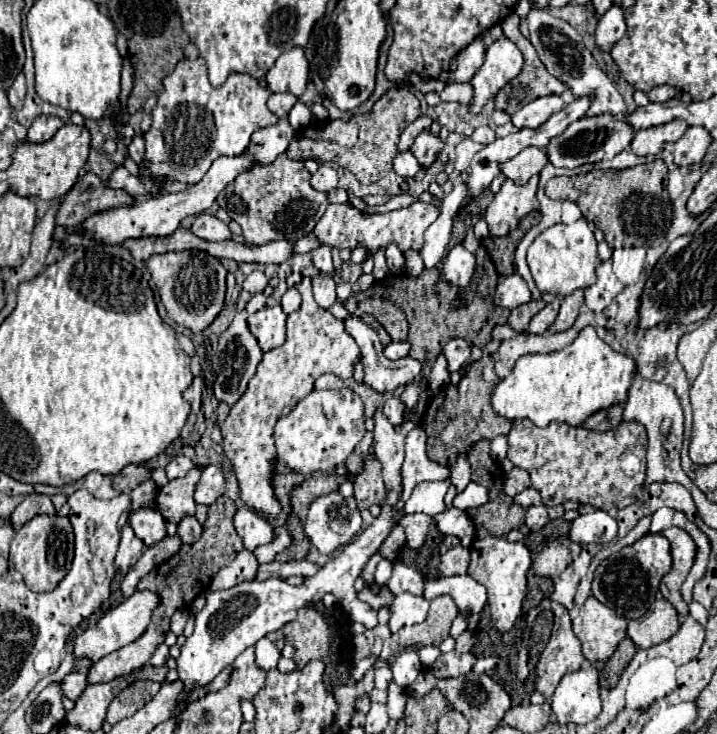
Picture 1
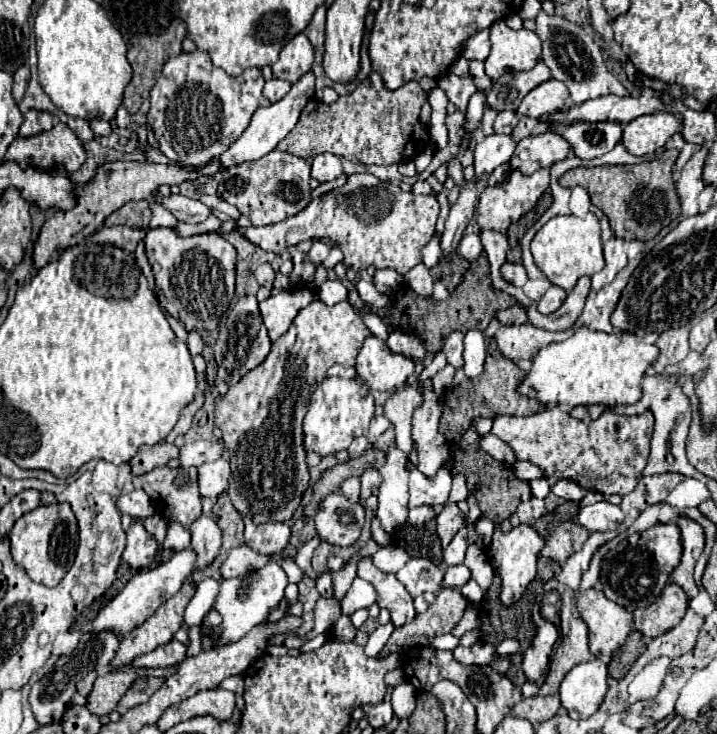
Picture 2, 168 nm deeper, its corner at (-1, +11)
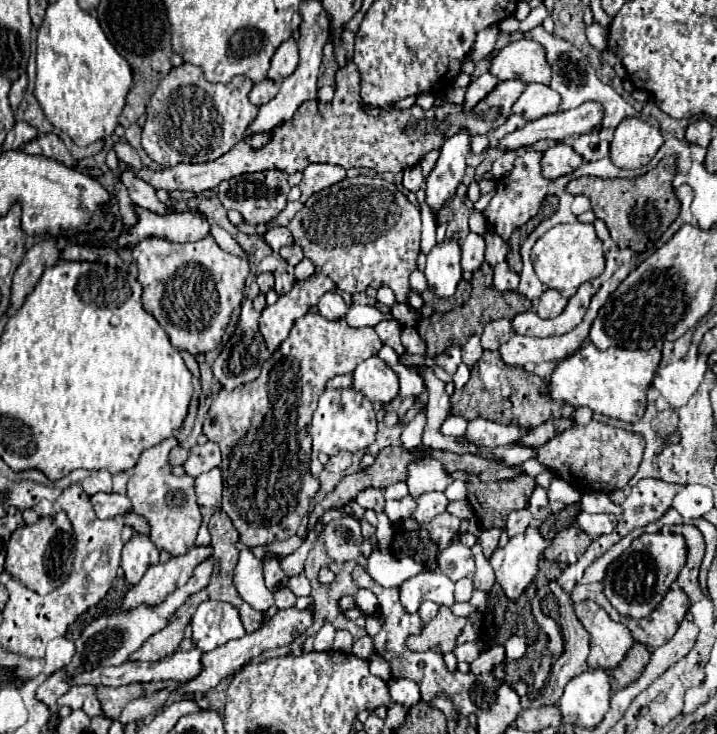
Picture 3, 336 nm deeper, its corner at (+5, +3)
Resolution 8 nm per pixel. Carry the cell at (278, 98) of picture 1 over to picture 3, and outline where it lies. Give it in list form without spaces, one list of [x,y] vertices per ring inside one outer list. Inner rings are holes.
[[[265,78],[265,80],[253,84],[253,90],[249,92],[249,100],[255,106],[263,106],[263,104],[267,104],[275,96],[275,92],[279,92],[279,86],[273,80]]]

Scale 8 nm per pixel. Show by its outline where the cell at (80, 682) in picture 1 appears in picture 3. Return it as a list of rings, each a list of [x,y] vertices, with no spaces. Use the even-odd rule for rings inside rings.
[[[71,686],[57,702],[59,706],[69,706],[73,710],[83,708],[87,716],[105,716],[97,694],[95,694],[95,686]]]

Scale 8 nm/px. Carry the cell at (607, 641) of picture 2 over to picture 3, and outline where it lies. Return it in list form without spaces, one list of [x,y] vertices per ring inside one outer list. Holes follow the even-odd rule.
[[[583,600],[575,604],[575,614],[591,634],[589,666],[613,670],[619,666],[633,646],[633,636],[625,624],[613,622],[609,614],[593,600]]]

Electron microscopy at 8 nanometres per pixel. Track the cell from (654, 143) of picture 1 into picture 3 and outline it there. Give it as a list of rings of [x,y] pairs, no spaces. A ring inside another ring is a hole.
[[[625,118],[611,140],[611,162],[625,170],[635,170],[651,162],[663,144],[659,128],[639,120]]]

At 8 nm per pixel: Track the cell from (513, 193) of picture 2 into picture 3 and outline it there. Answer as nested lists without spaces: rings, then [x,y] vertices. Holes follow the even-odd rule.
[[[525,150],[519,154],[519,158],[515,160],[515,166],[511,170],[509,176],[501,178],[497,182],[495,188],[495,196],[491,198],[487,210],[483,212],[487,224],[503,238],[509,240],[509,236],[513,234],[513,230],[517,230],[519,226],[523,226],[527,220],[531,220],[539,208],[543,198],[547,196],[547,188],[549,188],[549,180],[541,176],[541,158],[543,152],[539,150]]]

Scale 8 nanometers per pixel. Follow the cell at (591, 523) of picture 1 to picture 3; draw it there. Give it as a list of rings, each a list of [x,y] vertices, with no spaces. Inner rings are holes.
[[[581,512],[577,516],[577,526],[591,538],[599,538],[603,534],[609,534],[615,530],[617,526],[617,518],[615,514],[589,514],[589,512]]]

